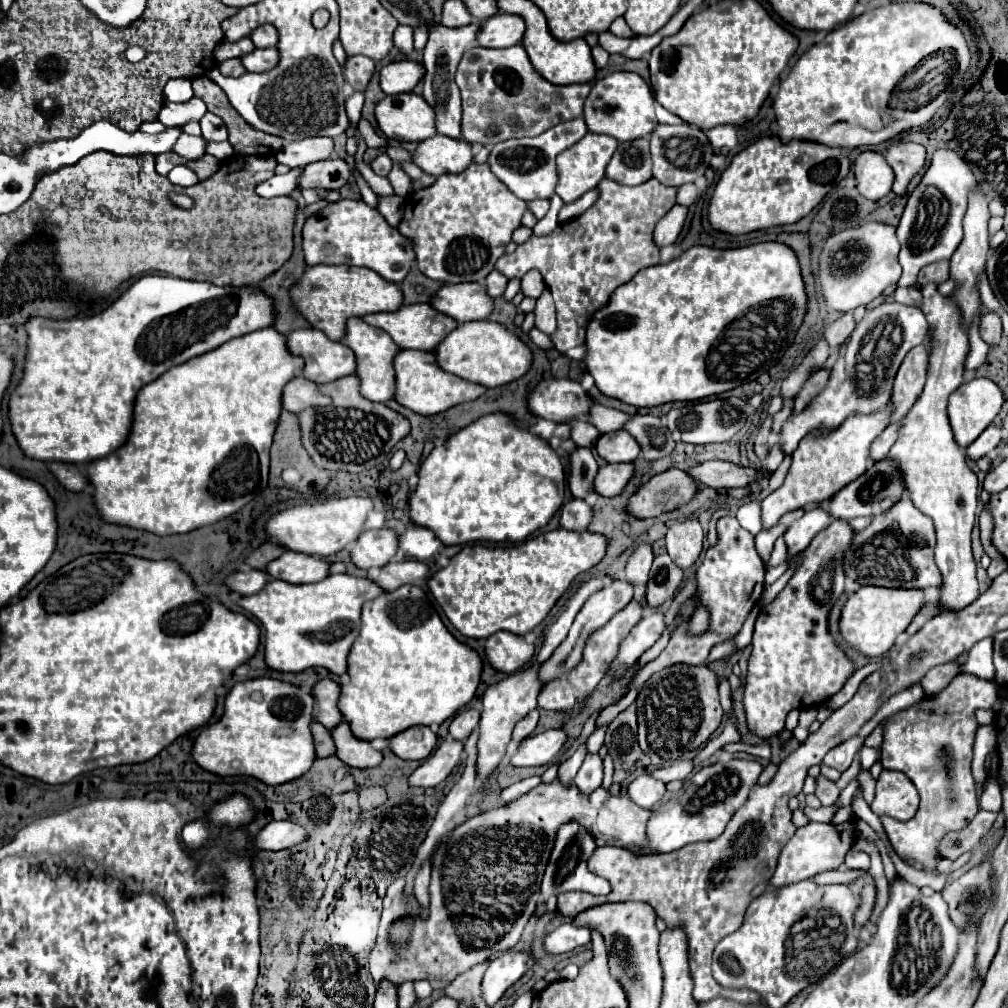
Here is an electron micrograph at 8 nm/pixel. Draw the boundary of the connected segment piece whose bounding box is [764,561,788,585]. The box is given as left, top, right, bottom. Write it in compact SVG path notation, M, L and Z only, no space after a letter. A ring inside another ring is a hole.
M785 561L784 563L776 567L767 567L765 572L764 584L765 585L774 584L774 582L776 582L776 580L778 580L778 578L780 578L780 576L782 576L785 573L787 568L788 561Z

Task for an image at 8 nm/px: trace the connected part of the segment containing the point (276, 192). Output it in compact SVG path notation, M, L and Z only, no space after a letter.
M292 168L286 176L274 176L262 184L256 186L256 192L262 198L274 198L274 196L288 196L294 190L298 190L298 180L302 176L304 168Z

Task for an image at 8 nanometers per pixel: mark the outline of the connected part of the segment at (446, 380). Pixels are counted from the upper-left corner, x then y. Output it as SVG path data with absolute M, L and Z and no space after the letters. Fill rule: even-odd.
M400 350L394 366L396 366L396 400L400 404L404 404L406 408L410 408L418 414L424 414L424 416L438 414L460 402L476 400L478 396L482 396L486 392L486 388L476 382L468 382L464 378L458 378L456 374L444 372L436 362L434 352Z

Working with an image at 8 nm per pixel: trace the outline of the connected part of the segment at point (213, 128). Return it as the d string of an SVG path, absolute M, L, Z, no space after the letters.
M206 112L204 118L200 120L200 126L202 126L202 136L206 140L212 140L212 142L224 142L228 138L228 130L222 122L220 116L214 116L212 112Z

